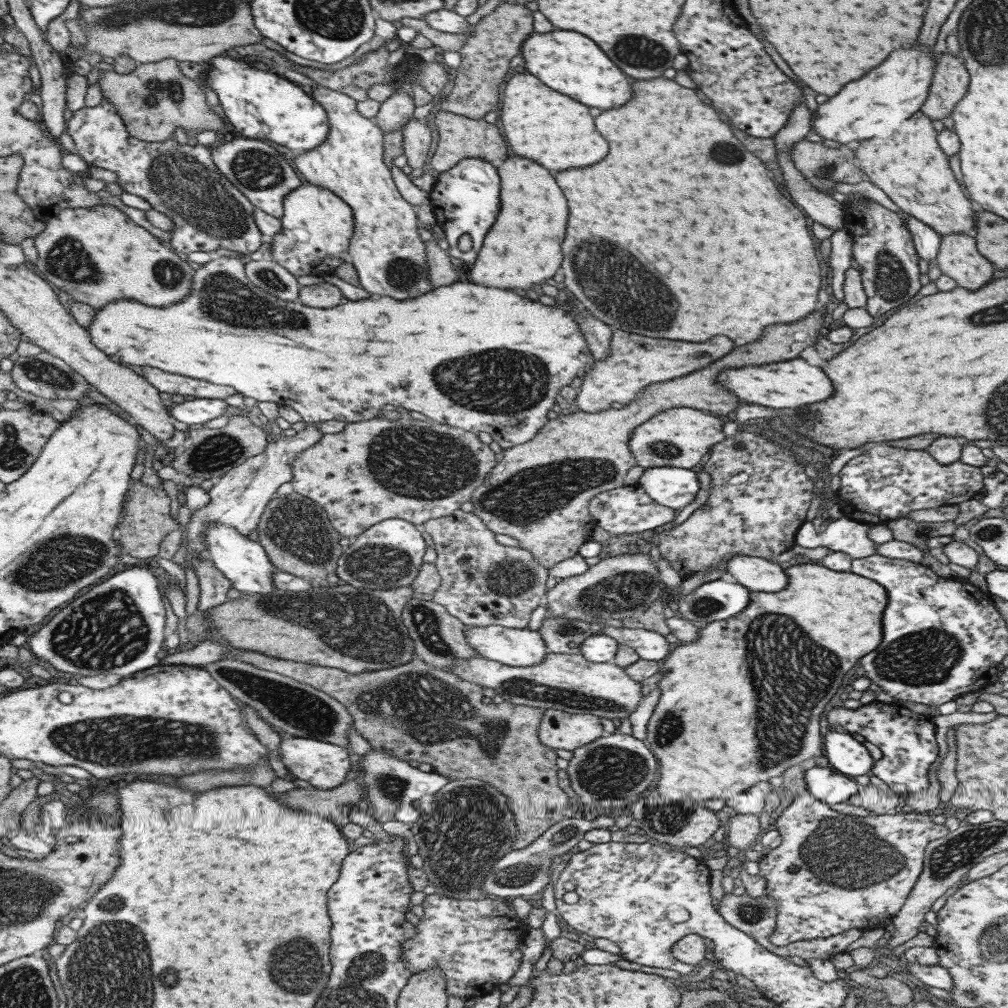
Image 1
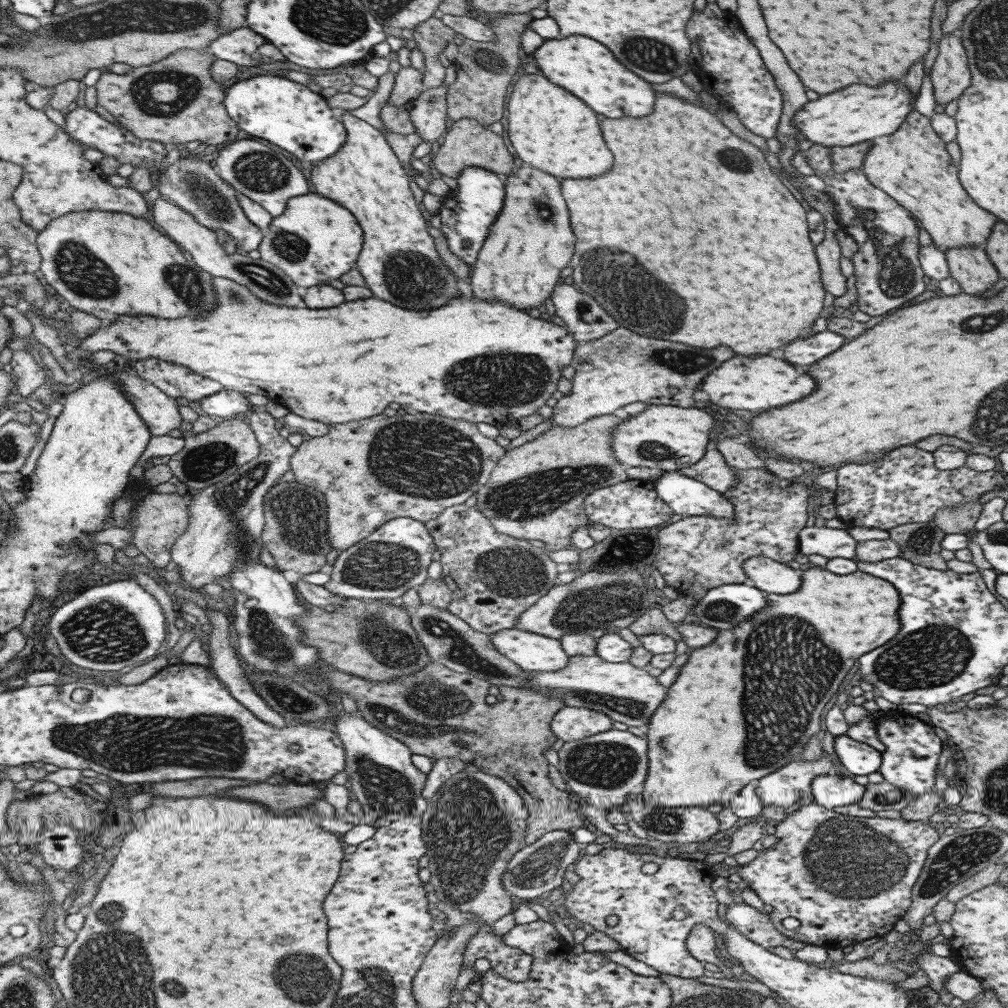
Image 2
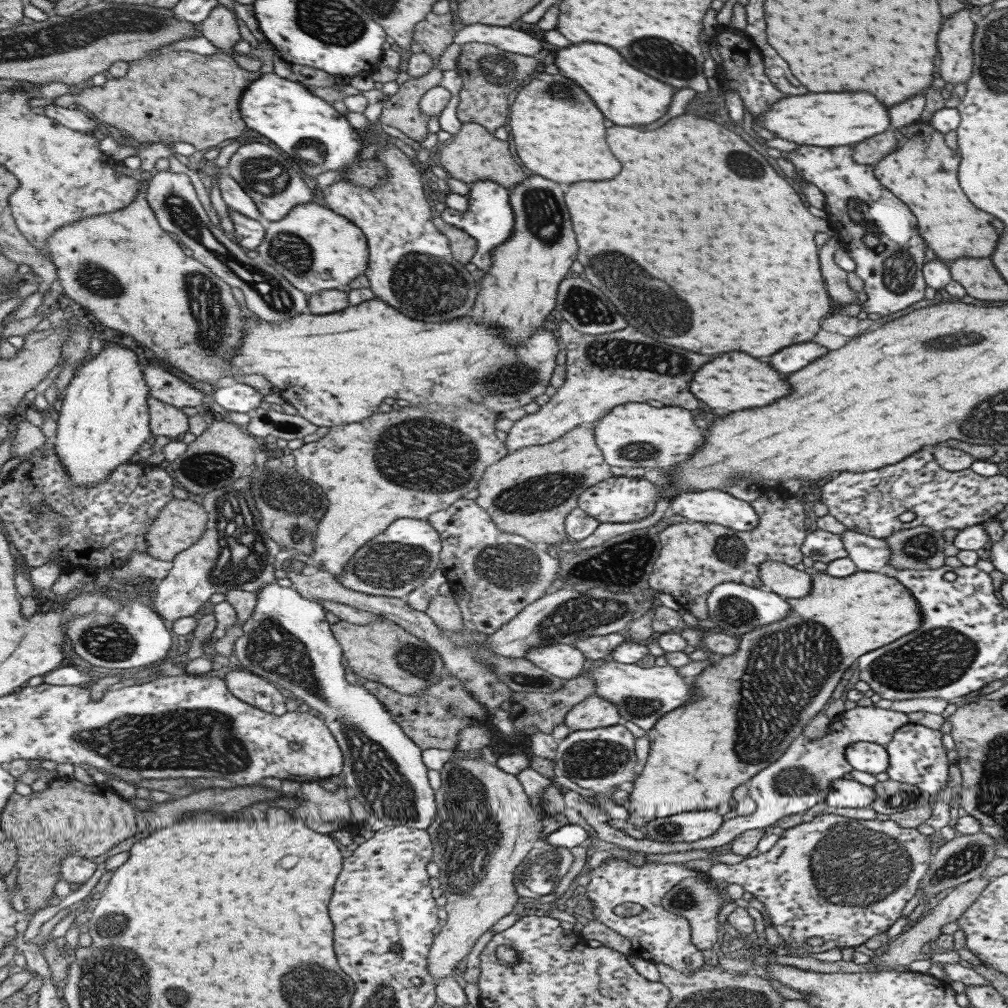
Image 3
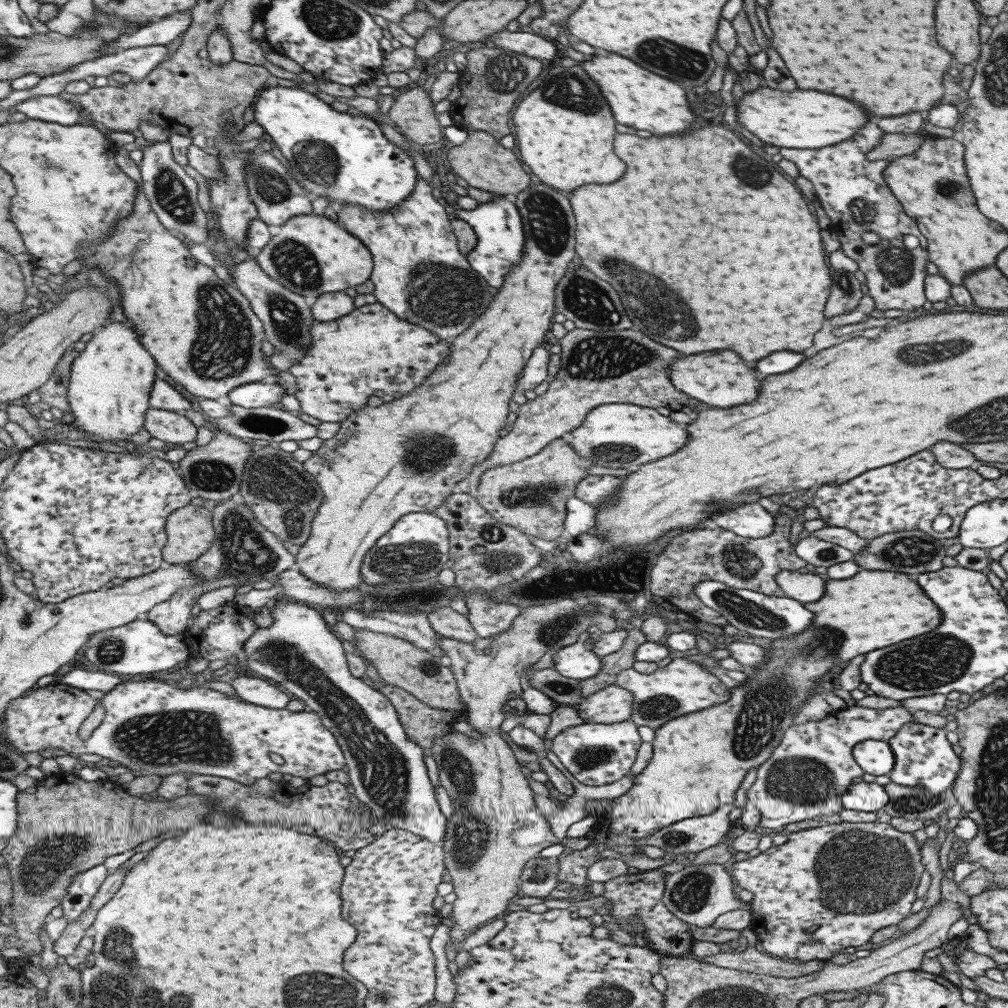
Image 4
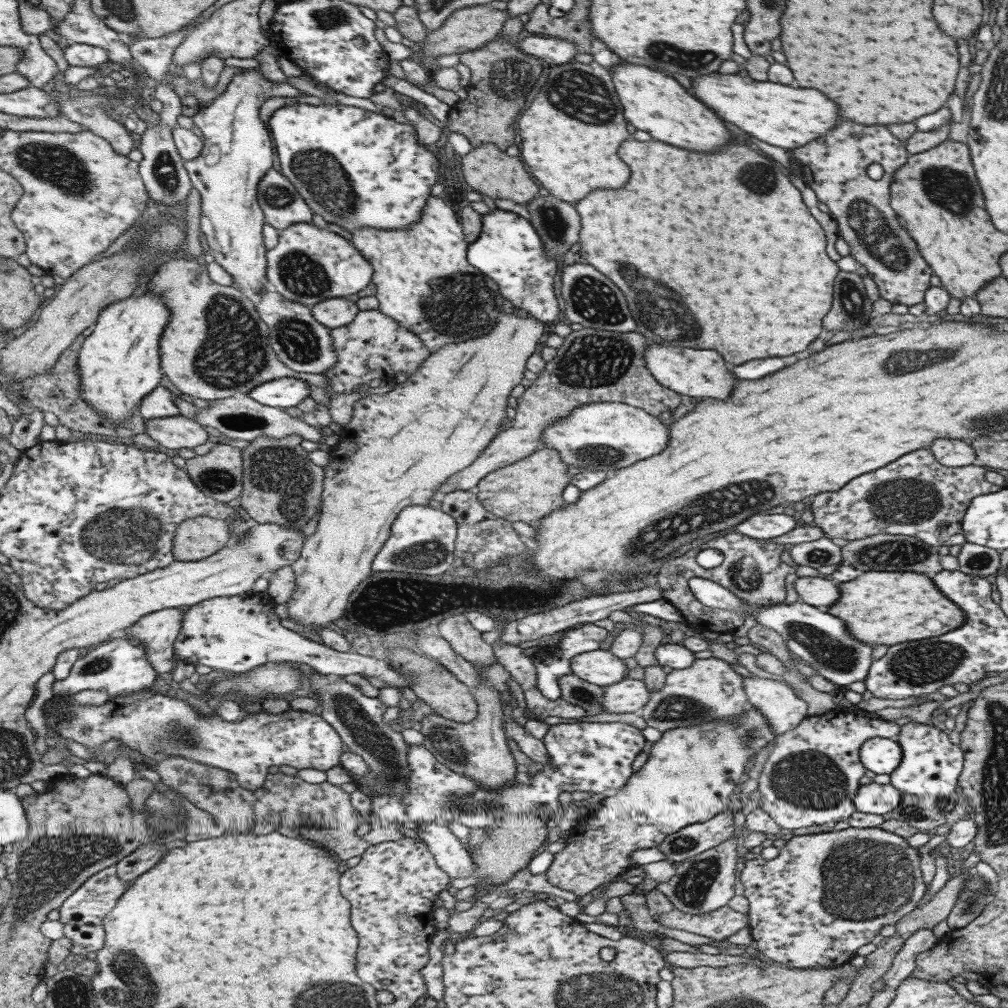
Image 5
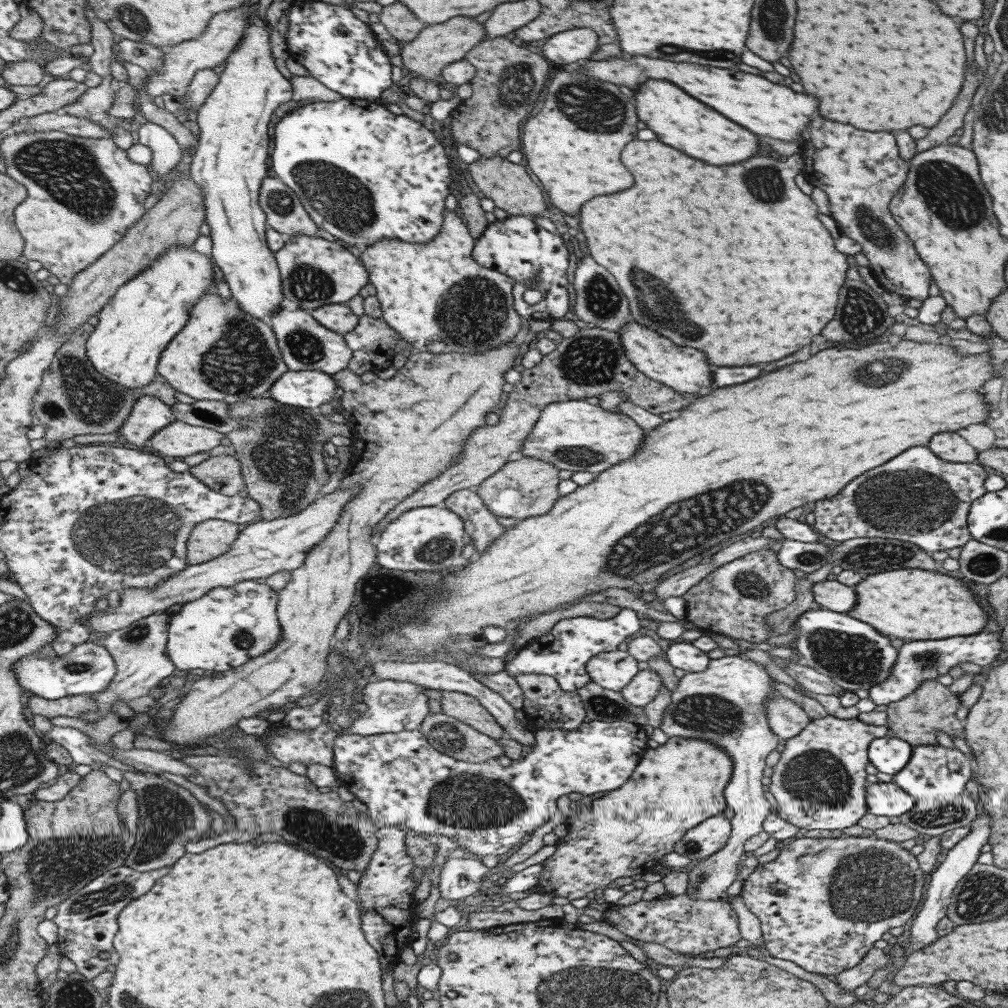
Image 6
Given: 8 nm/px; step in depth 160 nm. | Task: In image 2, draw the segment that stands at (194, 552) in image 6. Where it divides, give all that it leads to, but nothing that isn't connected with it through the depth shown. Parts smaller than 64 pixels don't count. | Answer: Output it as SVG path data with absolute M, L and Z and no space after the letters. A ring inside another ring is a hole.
M177 493L146 494L143 500L137 502L138 525L133 534L133 543L147 557L153 566L165 568L169 562L169 548L175 544L178 536L189 526L189 504L187 499Z

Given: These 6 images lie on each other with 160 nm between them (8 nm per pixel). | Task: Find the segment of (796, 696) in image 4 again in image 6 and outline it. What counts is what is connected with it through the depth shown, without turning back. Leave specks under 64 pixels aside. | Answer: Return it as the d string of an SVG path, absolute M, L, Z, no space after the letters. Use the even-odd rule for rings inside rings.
M920 568L888 570L868 574L855 586L855 606L846 612L872 626L889 638L912 640L939 640L979 632L987 622L987 613L976 601L975 593L954 574L935 574ZM668 737L665 743L661 744L661 746L659 745L657 748L653 748L653 750L647 748L643 756L641 756L637 766L633 769L631 777L627 779L627 782L621 785L619 789L613 790L604 796L601 796L601 798L593 800L587 812L580 814L578 818L567 825L567 835L558 840L555 852L541 862L542 869L539 873L540 877L537 878L537 892L544 894L548 898L553 896L563 896L563 898L567 898L570 901L575 900L575 898L583 898L591 892L597 893L600 889L605 890L608 885L620 881L622 878L628 879L634 874L643 874L658 868L661 856L669 854L669 852L672 851L672 846L675 842L679 841L679 838L683 837L685 832L698 826L707 818L720 815L726 808L724 802L724 789L727 783L729 783L729 777L731 777L731 758L729 758L721 748L713 746L713 743L699 740L698 738Z

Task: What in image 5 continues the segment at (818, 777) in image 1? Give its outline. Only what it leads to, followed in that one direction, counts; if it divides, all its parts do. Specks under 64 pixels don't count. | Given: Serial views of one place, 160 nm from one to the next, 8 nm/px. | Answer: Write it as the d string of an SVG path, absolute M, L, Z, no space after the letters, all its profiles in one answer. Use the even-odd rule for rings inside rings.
M863 784L859 786L855 796L851 798L855 811L866 814L882 815L895 810L899 805L899 792L889 784Z

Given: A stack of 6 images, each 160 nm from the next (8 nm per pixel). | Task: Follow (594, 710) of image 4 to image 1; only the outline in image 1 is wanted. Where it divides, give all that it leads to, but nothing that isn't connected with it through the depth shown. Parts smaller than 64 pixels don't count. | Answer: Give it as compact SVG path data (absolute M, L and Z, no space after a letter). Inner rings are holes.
M544 709L537 727L537 738L547 749L575 751L597 740L603 732L599 717Z

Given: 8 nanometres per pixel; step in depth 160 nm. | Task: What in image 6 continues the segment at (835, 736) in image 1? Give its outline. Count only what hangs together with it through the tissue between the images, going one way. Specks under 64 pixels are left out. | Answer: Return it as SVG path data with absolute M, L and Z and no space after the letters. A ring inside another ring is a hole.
M897 737L874 738L867 748L867 759L869 764L878 772L893 776L911 758L912 746L903 739Z

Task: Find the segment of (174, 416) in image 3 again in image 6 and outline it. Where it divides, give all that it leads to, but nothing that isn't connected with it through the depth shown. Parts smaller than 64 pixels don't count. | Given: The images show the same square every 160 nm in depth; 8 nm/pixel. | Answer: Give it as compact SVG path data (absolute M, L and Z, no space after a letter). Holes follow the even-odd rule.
M174 420L151 436L148 444L151 450L171 460L176 456L184 457L209 451L219 446L221 437L222 434L214 430Z

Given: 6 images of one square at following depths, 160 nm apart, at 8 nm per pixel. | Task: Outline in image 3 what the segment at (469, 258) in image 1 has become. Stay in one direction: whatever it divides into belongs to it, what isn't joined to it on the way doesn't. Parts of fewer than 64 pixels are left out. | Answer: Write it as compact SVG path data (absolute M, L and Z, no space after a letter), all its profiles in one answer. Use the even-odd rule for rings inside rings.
M475 181L467 184L467 209L464 212L444 210L440 213L441 220L462 230L476 242L475 252L470 258L471 264L477 267L477 274L484 273L491 266L491 249L505 242L510 237L513 226L513 213L507 200L507 189L499 183L491 181Z

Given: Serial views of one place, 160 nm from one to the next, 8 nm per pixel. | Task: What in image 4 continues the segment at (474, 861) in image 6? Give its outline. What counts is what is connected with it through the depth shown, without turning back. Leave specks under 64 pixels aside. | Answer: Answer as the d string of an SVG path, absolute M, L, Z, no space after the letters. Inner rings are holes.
M279 600L271 605L273 622L266 628L259 627L244 642L244 665L247 671L274 681L280 690L303 702L306 710L318 714L322 725L331 732L344 757L344 771L353 787L354 802L366 809L372 823L391 826L391 829L408 830L442 846L447 818L440 812L435 793L428 780L423 763L422 749L404 733L393 705L375 685L366 679L349 674L344 652L347 646L338 641L327 629L318 607L306 603Z

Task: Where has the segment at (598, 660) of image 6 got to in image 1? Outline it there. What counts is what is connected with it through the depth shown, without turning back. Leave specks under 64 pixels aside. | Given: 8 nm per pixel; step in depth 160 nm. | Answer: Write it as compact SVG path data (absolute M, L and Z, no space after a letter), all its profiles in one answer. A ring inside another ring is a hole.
M465 626L462 633L476 656L507 666L536 665L549 653L538 631L527 628Z

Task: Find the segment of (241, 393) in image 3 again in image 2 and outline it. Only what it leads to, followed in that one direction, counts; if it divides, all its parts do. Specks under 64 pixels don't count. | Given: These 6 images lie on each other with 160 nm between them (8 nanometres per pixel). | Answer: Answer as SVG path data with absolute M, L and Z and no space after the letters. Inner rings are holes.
M223 388L210 397L202 398L194 407L200 414L219 420L230 419L235 415L240 417L252 409L247 398L242 397L241 393Z

